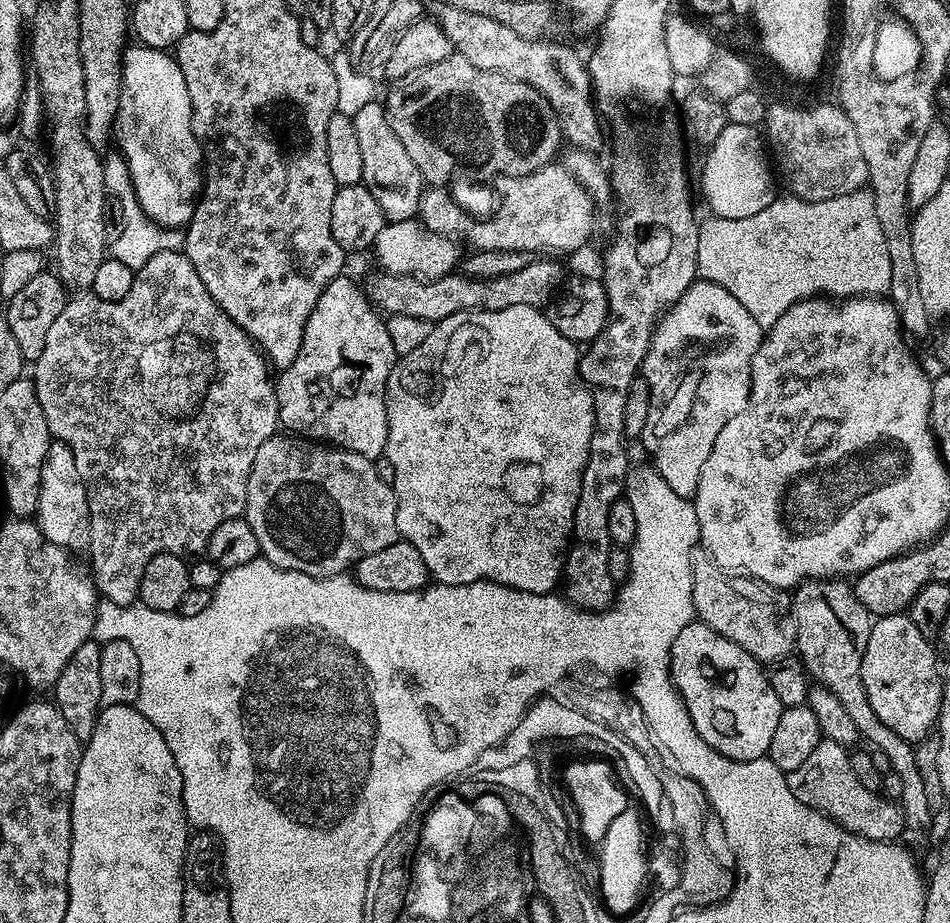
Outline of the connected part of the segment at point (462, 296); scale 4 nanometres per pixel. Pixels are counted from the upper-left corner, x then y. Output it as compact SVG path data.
M534 258L514 274L492 276L489 280L463 274L445 274L436 280L379 274L380 276L374 277L369 284L366 284L366 292L381 313L393 316L410 314L414 318L433 322L459 312L506 310L506 306L540 308L553 299L557 291L555 288L559 286L560 279L564 276L563 270L552 260L555 259Z

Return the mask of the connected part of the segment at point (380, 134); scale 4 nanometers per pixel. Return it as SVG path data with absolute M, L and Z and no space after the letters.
M379 99L372 100L351 117L362 153L362 182L370 190L370 194L374 194L378 206L382 206L385 221L413 219L421 211L426 185L418 166L414 166L410 154L406 154L406 146L402 146L398 134L390 130L385 105Z

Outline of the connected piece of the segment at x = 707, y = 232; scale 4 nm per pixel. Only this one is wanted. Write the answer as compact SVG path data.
M861 190L835 196L834 198L826 198L825 200L800 200L797 196L784 194L781 200L780 197L773 198L770 206L766 206L766 210L758 210L758 214L750 214L750 218L738 218L735 220L734 218L712 216L708 218L708 221L703 221L700 224L700 233L698 234L698 266L696 267L696 274L699 279L714 282L718 286L722 286L722 290L728 290L730 294L734 294L734 298L738 298L738 302L742 302L742 306L746 306L746 311L750 314L750 318L754 318L754 322L758 322L760 329L767 330L774 326L774 322L778 322L778 318L782 318L782 314L786 314L786 310L790 310L790 306L794 306L800 300L820 297L883 297L890 286L890 250L886 250L886 238L882 234L882 226L878 222L878 210L874 206L871 191Z

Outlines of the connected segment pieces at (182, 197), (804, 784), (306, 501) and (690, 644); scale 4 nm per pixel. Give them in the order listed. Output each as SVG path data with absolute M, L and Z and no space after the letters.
M135 47L124 49L122 92L114 136L120 139L119 151L128 164L128 176L132 180L132 190L141 210L160 227L180 230L192 220L202 187L202 149L192 129L190 90L186 90L186 78L175 55L158 48Z
M821 738L806 762L802 762L798 770L787 773L787 777L790 794L794 794L798 802L818 810L823 816L829 816L835 824L856 836L896 842L901 839L900 835L905 835L904 813L900 811L899 803L866 790L850 766L849 749L843 748L838 742Z
M277 434L258 446L246 486L244 516L254 534L258 534L263 559L279 568L311 576L347 573L355 569L356 563L366 558L366 554L375 554L401 539L396 495L391 484L378 478L373 461L362 454L295 434Z
M693 622L678 630L668 666L694 730L711 748L731 760L756 760L768 755L782 706L761 661L746 654L738 642L722 638L710 626Z

